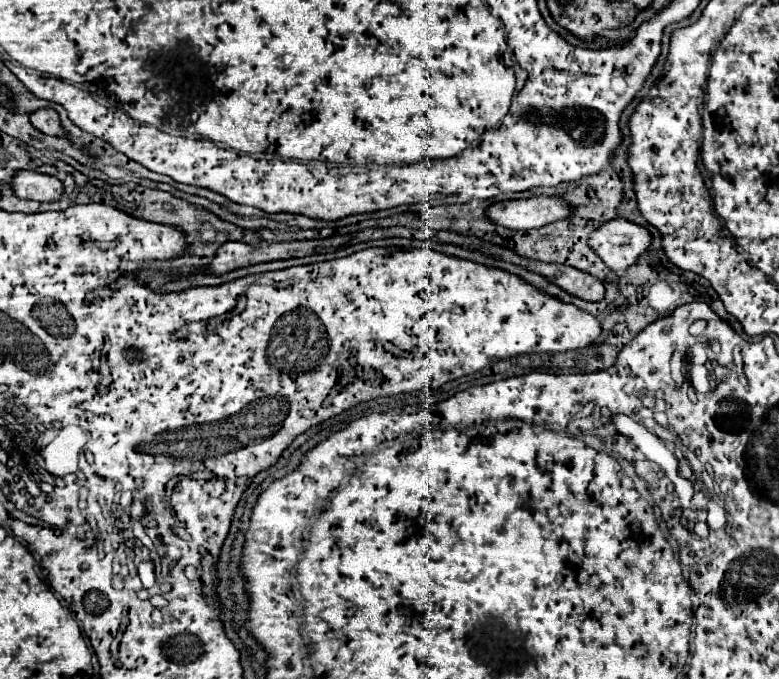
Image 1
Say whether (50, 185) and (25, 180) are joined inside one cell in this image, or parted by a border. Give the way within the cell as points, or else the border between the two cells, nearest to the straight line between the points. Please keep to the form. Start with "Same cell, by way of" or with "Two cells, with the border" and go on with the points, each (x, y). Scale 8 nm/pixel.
Same cell, by way of (38, 180)

